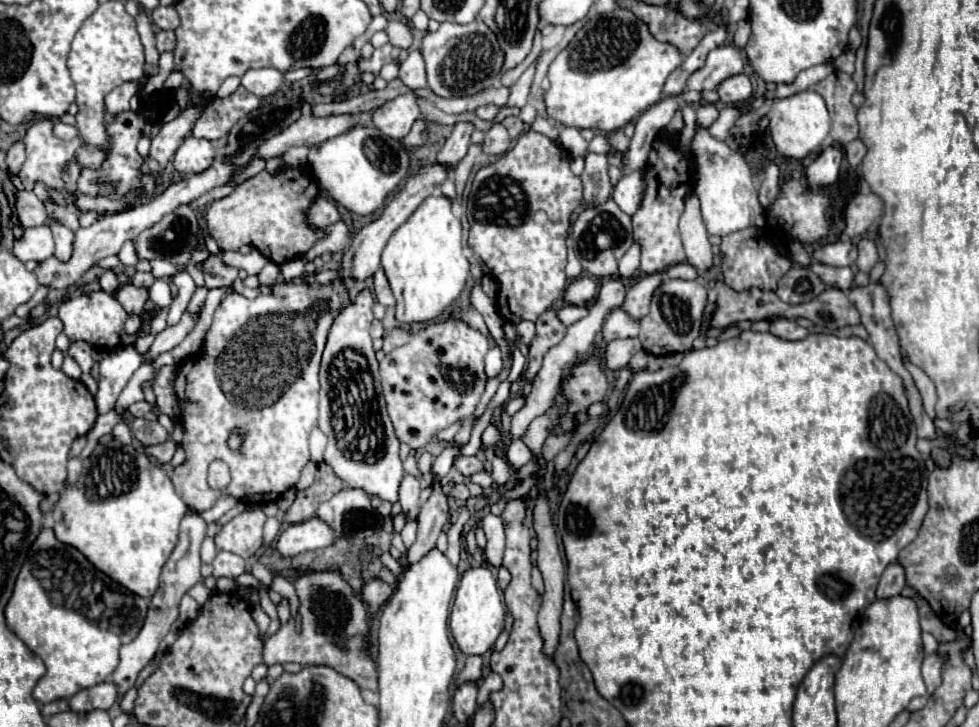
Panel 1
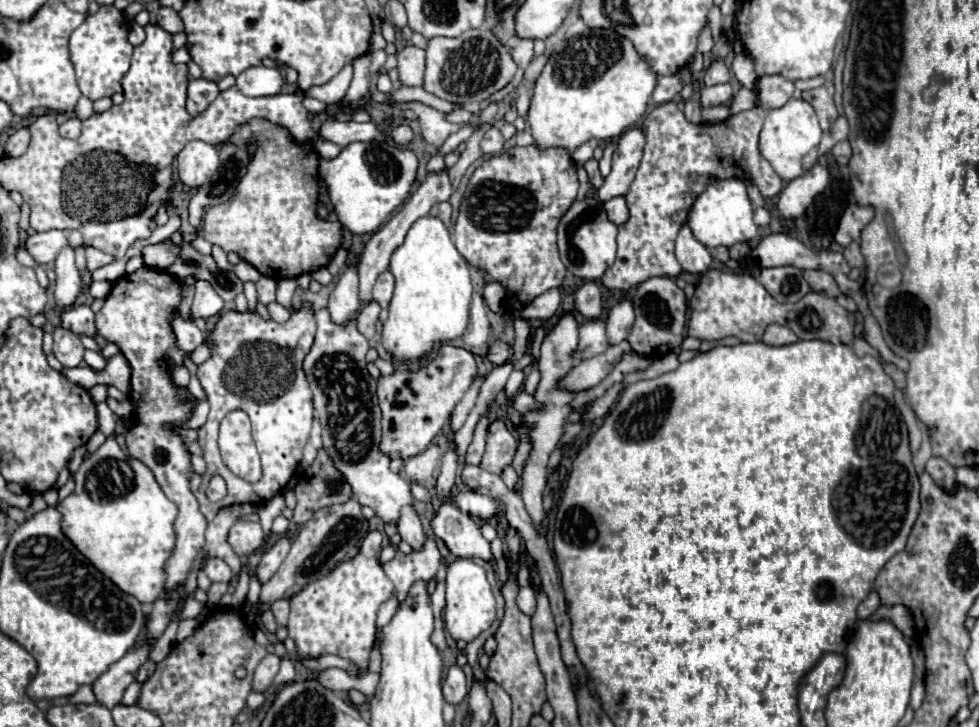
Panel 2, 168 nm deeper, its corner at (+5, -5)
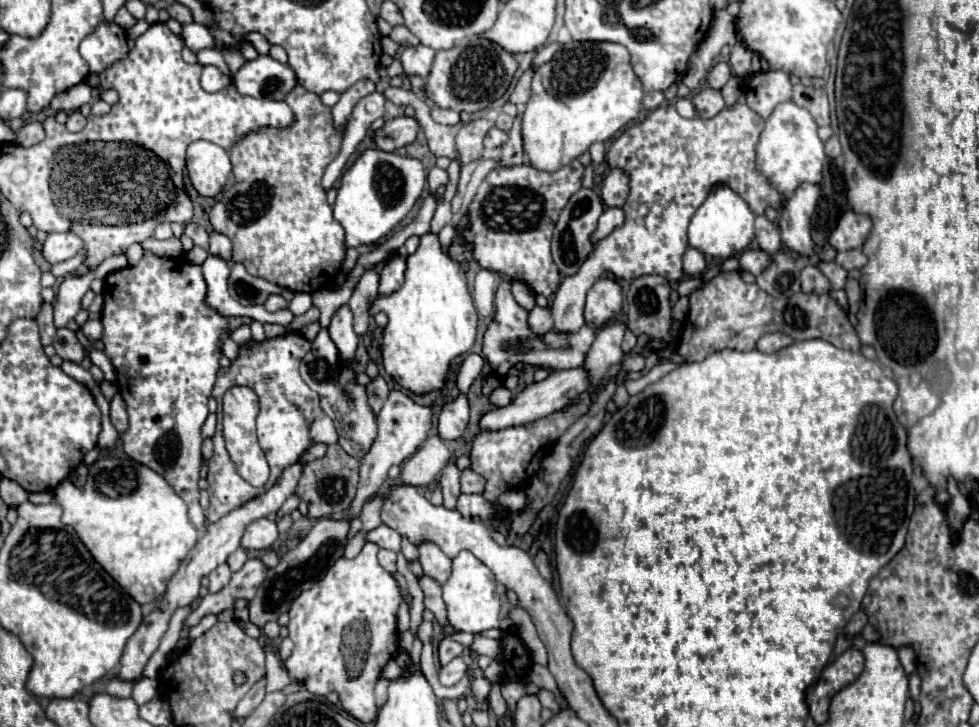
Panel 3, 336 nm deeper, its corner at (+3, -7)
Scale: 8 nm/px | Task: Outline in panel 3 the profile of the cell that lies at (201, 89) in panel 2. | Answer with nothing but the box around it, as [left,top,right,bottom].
[200,66,230,92]

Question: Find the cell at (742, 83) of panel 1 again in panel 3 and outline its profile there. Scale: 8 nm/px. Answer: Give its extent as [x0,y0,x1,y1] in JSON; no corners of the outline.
[694,88,724,118]

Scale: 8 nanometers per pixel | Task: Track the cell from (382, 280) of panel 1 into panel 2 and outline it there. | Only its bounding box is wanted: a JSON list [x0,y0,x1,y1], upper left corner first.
[374,270,394,308]

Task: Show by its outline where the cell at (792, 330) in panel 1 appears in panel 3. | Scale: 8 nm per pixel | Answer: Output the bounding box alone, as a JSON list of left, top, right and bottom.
[758,332,794,354]

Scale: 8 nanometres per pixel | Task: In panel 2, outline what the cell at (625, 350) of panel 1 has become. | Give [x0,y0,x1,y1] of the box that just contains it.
[558,340,630,392]

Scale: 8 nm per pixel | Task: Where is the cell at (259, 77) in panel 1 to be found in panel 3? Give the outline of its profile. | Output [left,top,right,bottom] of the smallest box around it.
[232,56,296,100]

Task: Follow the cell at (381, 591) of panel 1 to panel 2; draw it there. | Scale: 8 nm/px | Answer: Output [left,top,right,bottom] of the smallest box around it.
[288,532,394,676]

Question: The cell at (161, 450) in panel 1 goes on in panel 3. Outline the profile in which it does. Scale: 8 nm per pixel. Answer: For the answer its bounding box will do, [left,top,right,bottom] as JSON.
[102,252,228,532]

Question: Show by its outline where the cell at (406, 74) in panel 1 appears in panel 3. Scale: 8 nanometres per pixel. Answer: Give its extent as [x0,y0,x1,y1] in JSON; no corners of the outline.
[400,44,434,78]

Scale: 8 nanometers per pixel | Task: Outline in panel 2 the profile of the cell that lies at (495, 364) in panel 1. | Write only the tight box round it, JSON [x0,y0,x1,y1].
[436,446,458,498]

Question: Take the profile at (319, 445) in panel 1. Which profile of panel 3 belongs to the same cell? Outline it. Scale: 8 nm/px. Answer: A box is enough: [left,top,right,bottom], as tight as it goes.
[310,416,338,444]

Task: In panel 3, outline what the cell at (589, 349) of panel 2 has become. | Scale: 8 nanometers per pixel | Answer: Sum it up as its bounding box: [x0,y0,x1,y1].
[482,280,596,376]

